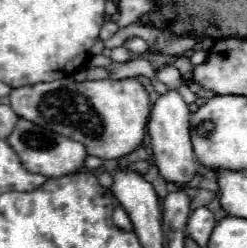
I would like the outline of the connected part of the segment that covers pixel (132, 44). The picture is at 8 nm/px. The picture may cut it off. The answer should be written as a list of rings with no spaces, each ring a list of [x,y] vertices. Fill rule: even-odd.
[[[130,37],[130,39],[126,39],[124,47],[126,47],[130,53],[134,53],[134,55],[144,55],[144,53],[148,53],[148,51],[150,51],[148,43],[146,43],[146,41],[142,41],[140,37]]]

